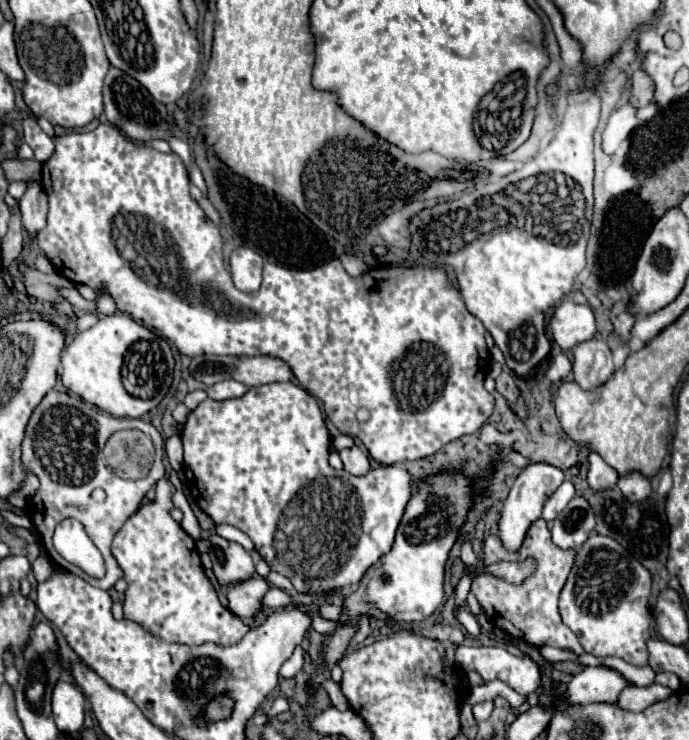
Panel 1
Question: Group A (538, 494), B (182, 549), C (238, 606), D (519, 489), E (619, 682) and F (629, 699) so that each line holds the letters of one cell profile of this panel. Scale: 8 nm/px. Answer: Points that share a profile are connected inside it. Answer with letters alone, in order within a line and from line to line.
A D
B
C
E
F

